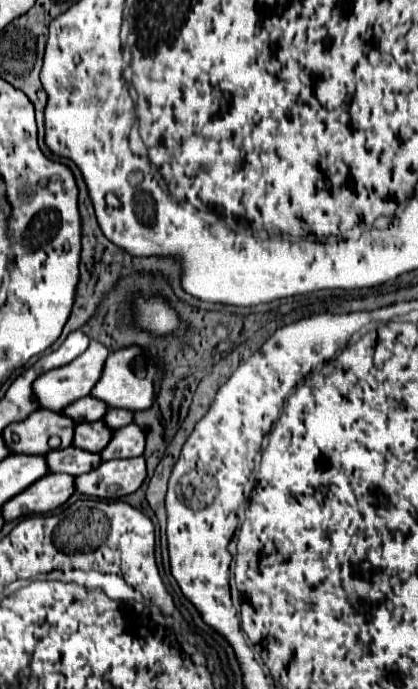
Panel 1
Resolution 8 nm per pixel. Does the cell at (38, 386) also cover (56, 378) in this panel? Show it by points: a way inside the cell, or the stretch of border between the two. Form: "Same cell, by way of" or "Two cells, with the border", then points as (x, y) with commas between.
Same cell, by way of (47, 385)

